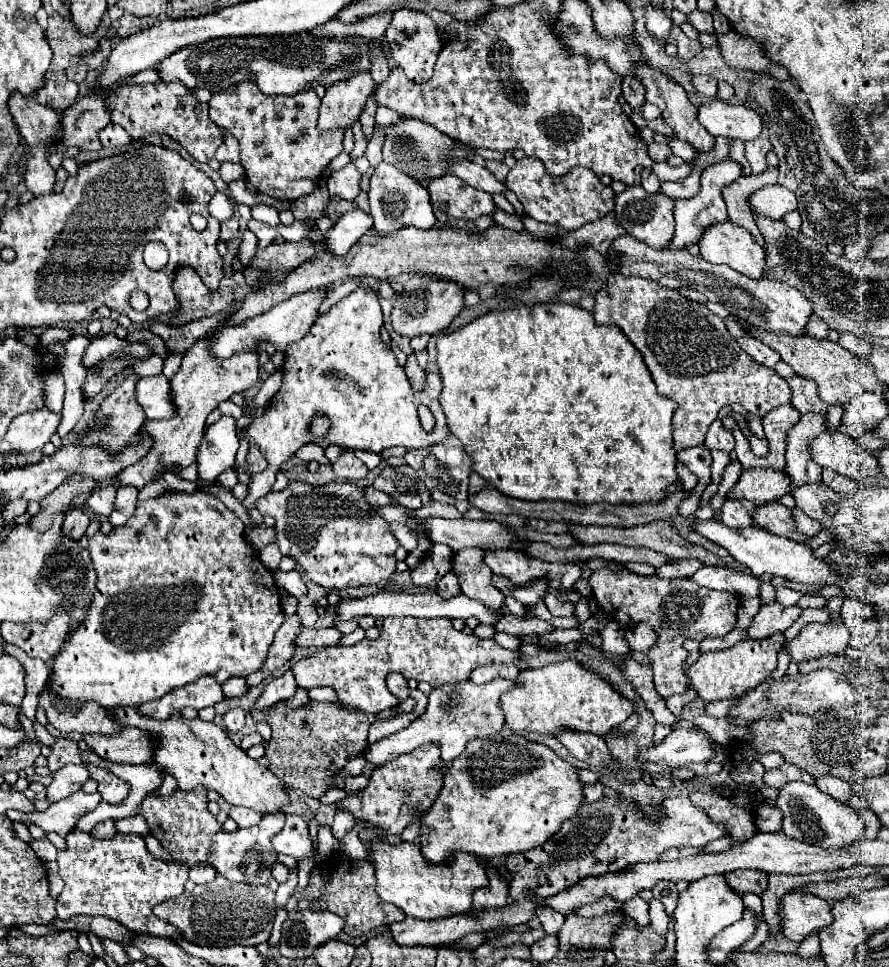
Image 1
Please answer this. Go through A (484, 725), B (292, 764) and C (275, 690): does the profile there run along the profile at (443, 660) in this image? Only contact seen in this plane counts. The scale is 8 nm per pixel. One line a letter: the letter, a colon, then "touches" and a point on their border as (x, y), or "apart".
A: touches (450, 683)
B: touches (367, 713)
C: touches (294, 678)

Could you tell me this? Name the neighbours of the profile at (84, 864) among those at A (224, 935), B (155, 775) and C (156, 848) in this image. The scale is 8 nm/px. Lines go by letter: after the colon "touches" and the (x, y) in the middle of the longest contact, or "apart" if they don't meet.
A: touches (164, 919)
B: touches (82, 831)
C: touches (153, 854)

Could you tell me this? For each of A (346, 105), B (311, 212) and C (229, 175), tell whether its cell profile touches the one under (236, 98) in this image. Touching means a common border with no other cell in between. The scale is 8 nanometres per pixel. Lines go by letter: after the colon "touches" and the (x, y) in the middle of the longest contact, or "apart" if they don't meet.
A: touches (321, 129)
B: touches (309, 193)
C: touches (243, 168)

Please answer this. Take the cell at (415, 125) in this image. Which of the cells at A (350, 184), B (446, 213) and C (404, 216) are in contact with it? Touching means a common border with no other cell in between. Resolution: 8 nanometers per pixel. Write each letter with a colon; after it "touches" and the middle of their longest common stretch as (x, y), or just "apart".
A: apart
B: touches (440, 176)
C: touches (402, 171)

